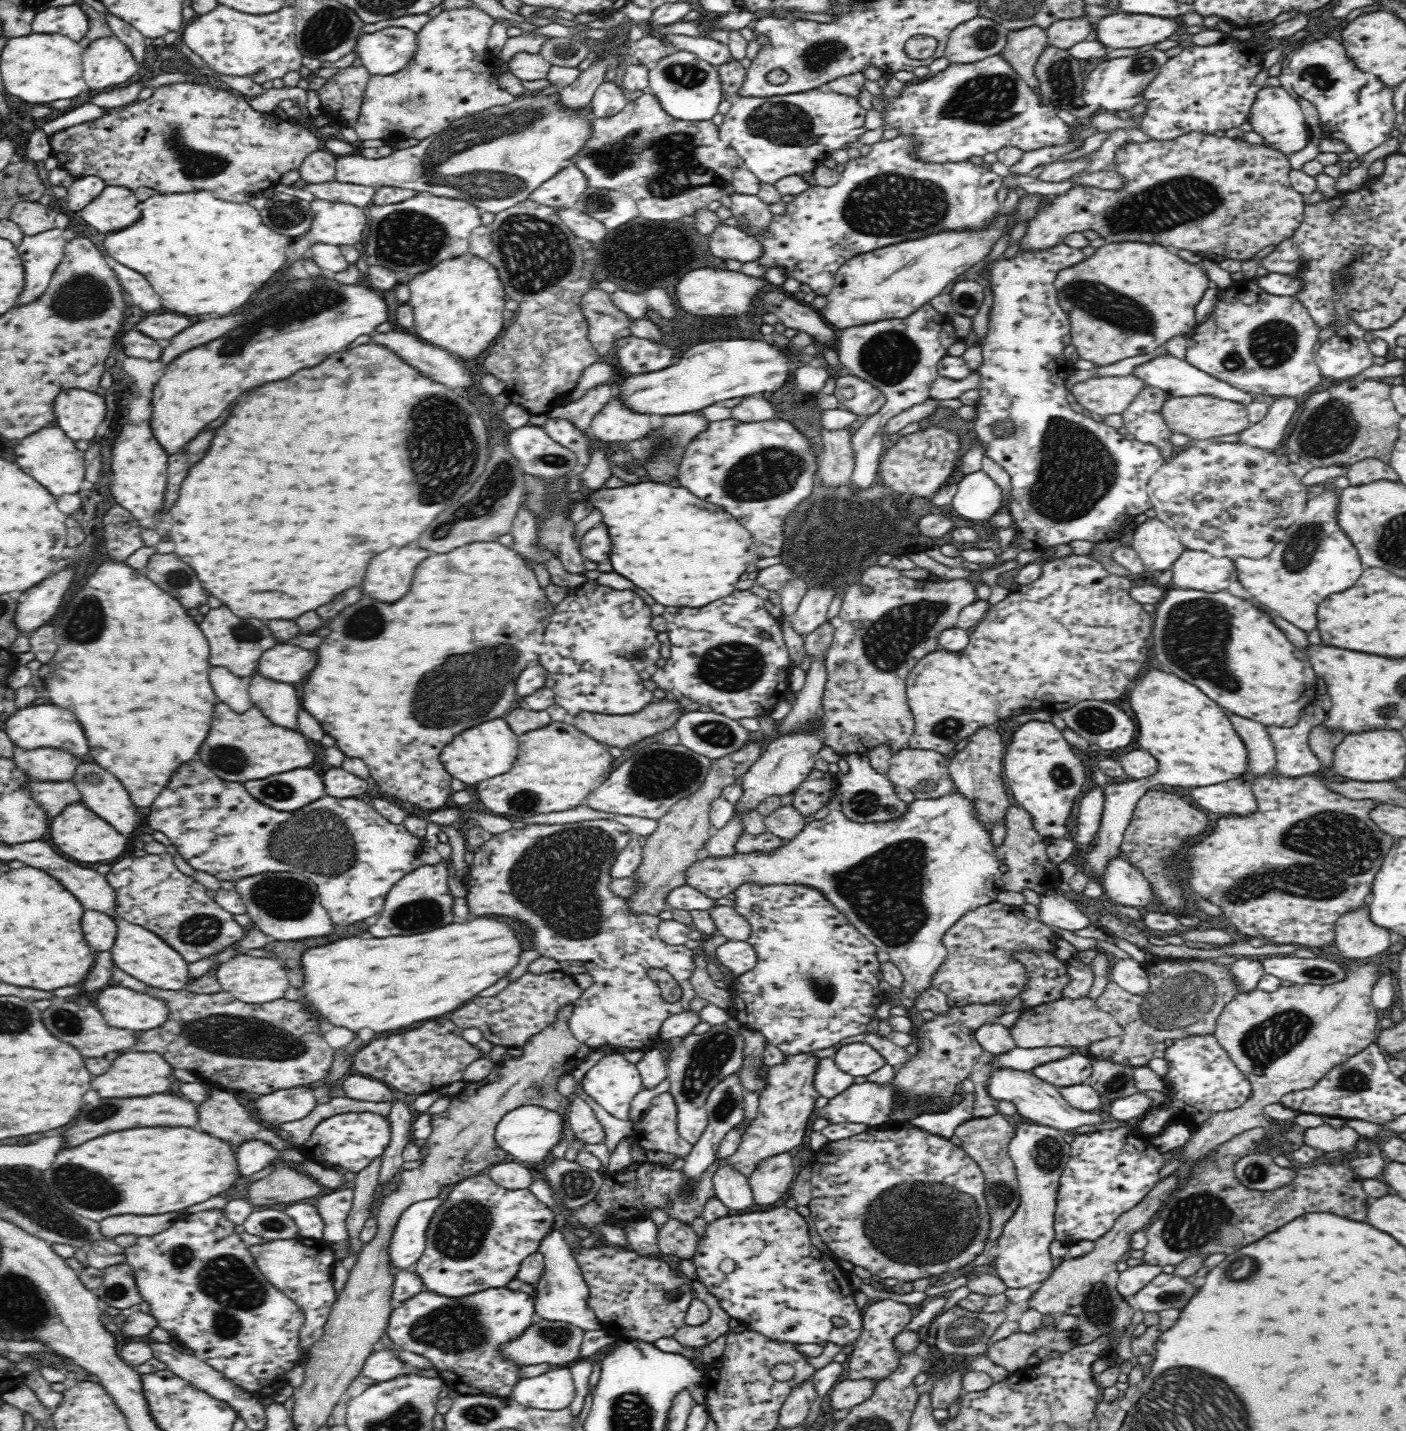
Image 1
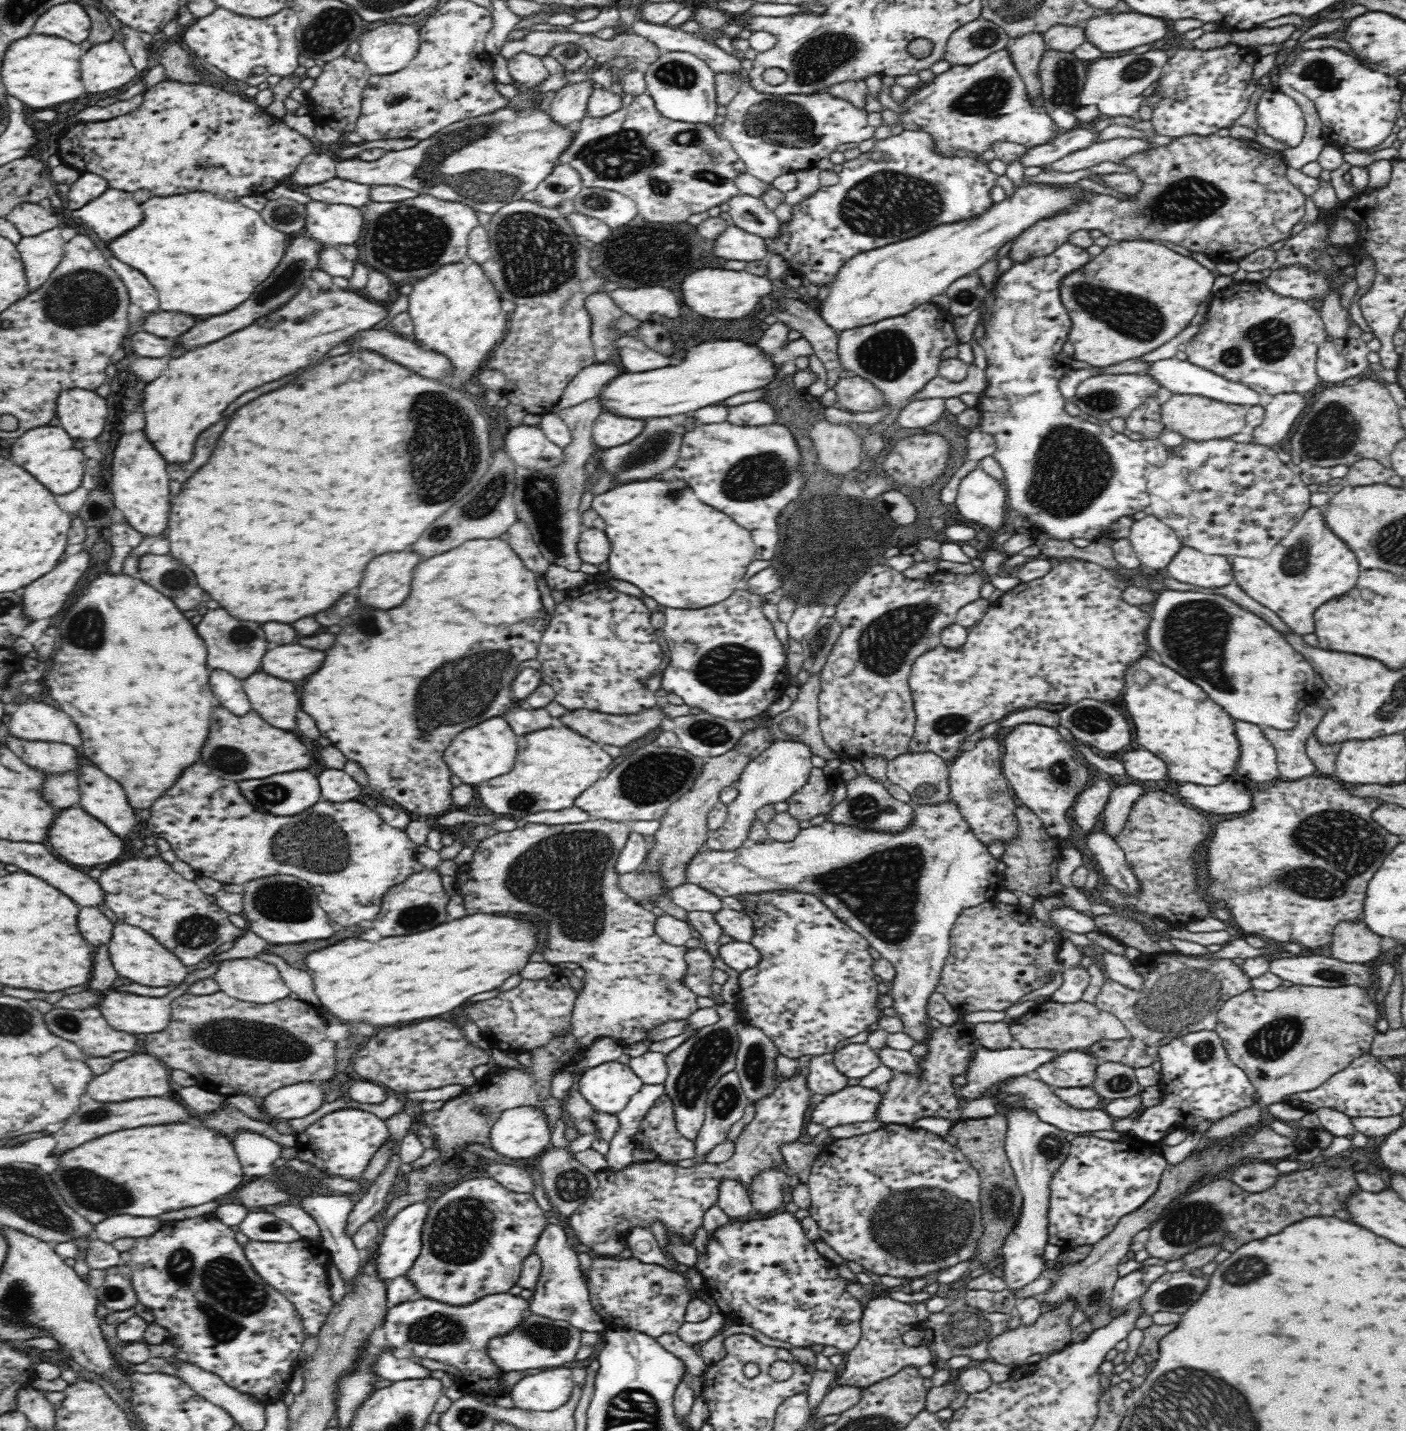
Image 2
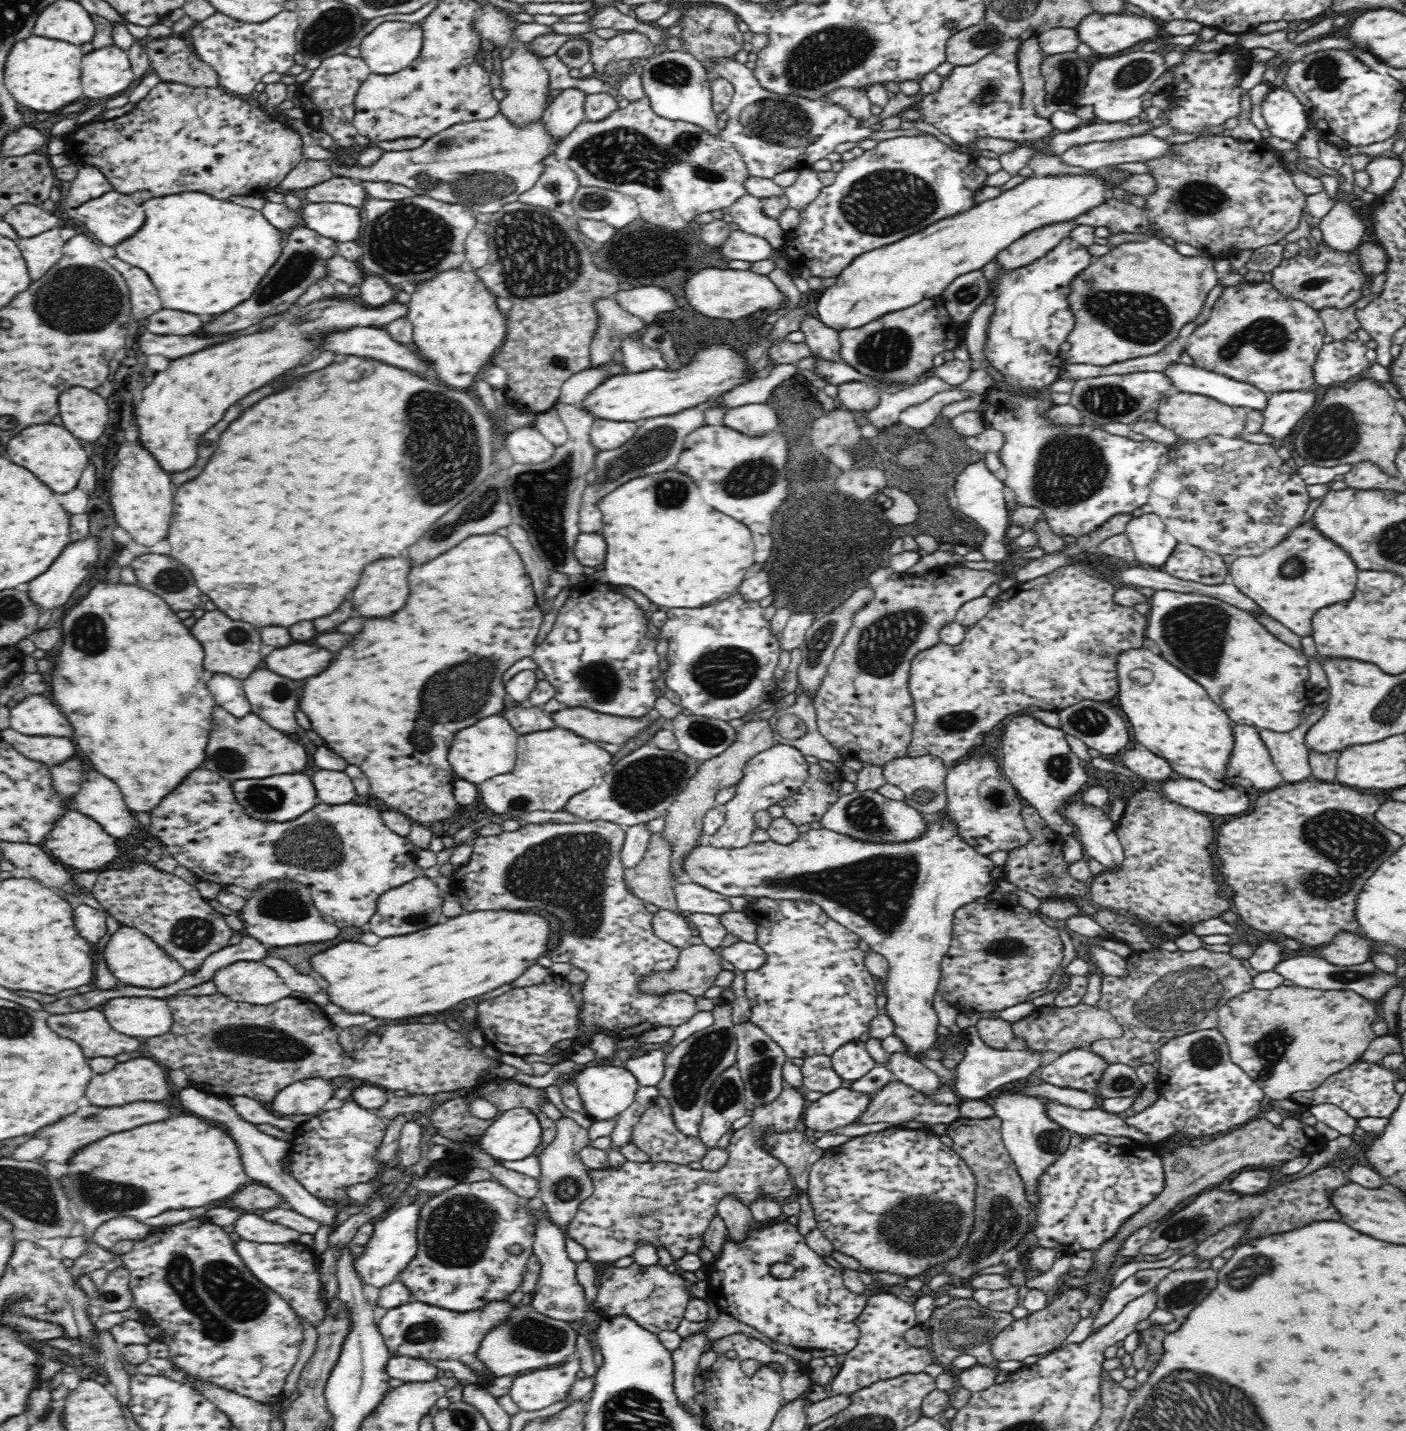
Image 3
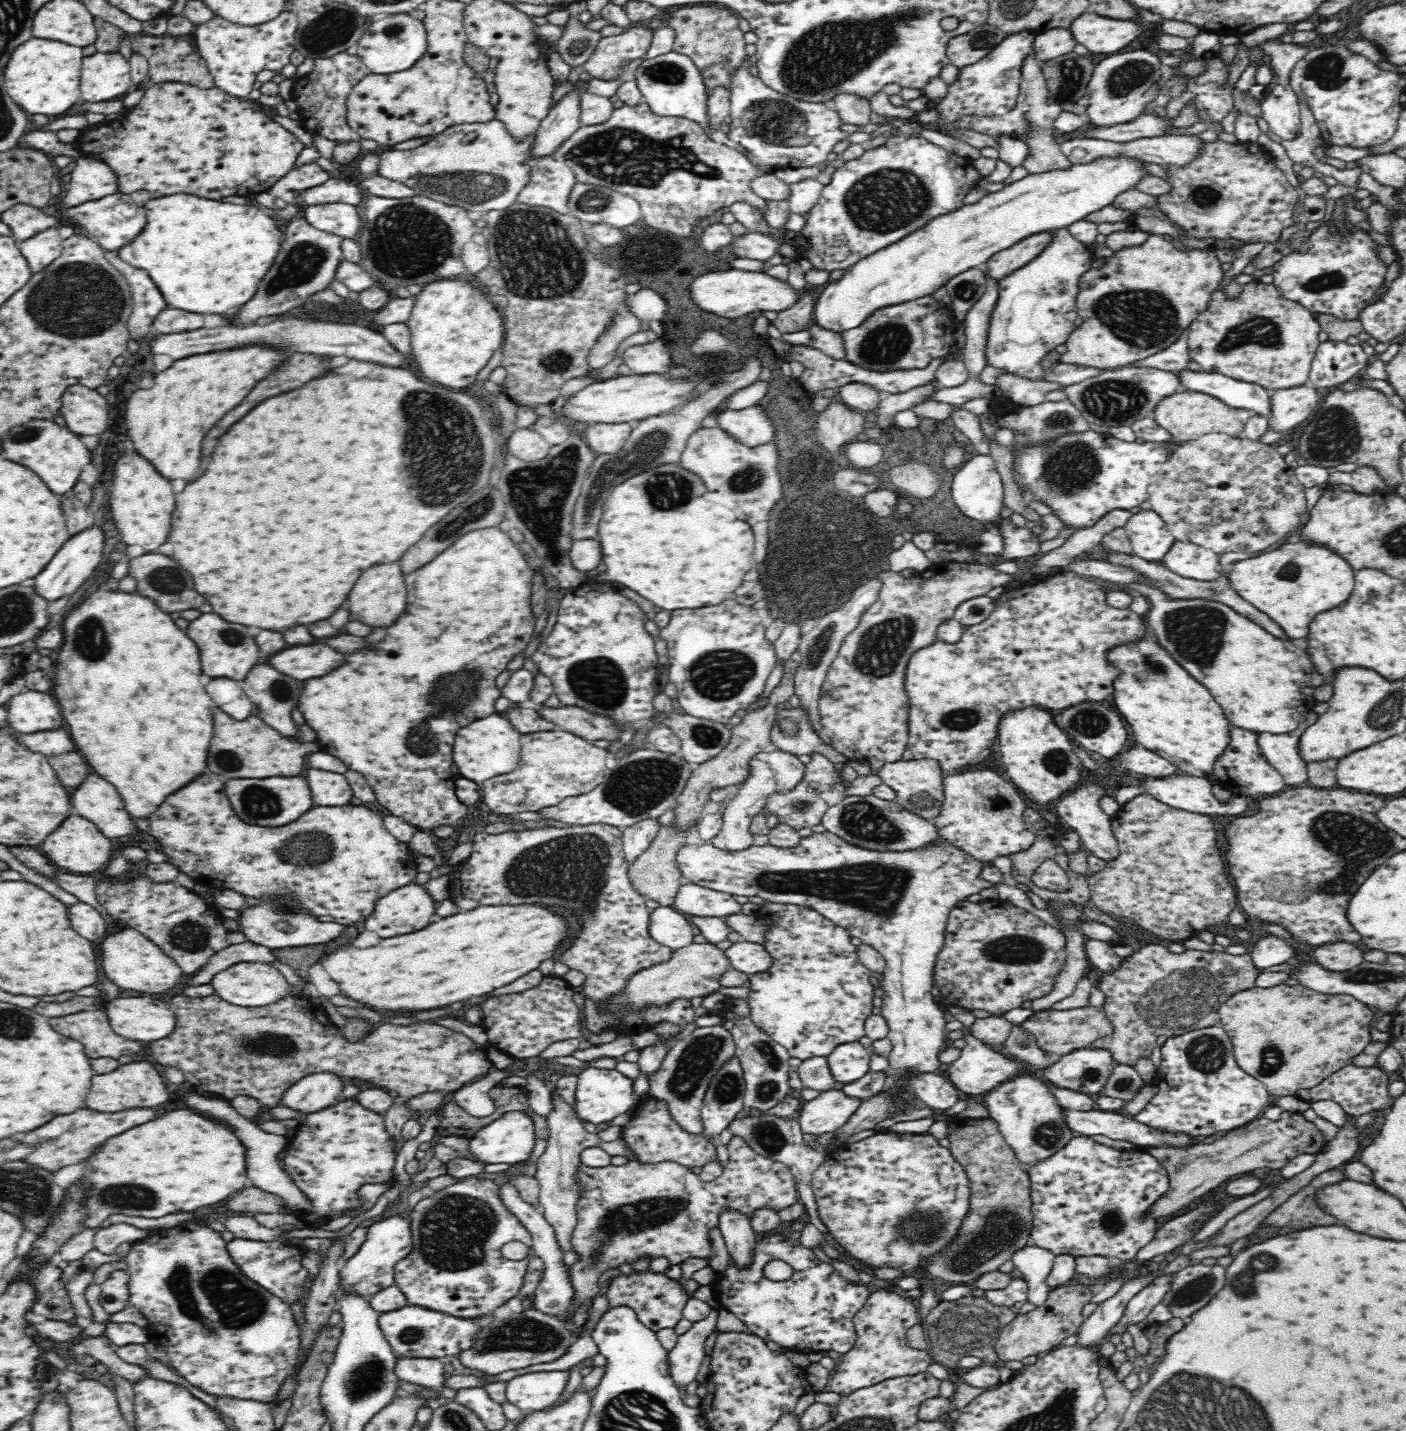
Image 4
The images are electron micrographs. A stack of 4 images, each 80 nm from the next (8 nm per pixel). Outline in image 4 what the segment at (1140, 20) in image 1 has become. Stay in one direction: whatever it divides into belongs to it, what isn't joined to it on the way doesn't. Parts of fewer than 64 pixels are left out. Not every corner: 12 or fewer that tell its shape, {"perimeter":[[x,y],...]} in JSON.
{"perimeter":[[1095,12],[1071,26],[1077,44],[1096,54],[1129,50],[1144,22]]}

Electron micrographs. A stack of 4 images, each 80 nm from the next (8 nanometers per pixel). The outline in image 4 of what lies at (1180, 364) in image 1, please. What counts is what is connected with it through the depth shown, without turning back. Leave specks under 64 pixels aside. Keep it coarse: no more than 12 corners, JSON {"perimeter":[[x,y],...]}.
{"perimeter":[[1182,368],[1184,391],[1270,414],[1271,391],[1219,372]]}

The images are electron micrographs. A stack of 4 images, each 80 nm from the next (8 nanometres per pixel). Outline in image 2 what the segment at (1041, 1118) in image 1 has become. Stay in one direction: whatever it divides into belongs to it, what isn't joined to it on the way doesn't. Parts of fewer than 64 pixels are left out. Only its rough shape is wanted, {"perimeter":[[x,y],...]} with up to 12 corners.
{"perimeter":[[1029,1075],[998,1084],[1020,1105],[1066,1133],[1112,1130],[1100,1109],[1080,1110]]}

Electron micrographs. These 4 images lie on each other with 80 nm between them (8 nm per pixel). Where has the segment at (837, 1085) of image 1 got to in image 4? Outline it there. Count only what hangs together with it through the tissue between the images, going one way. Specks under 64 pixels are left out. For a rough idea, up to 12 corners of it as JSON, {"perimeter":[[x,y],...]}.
{"perimeter":[[827,1057],[802,1061],[797,1072],[804,1089],[834,1089]]}

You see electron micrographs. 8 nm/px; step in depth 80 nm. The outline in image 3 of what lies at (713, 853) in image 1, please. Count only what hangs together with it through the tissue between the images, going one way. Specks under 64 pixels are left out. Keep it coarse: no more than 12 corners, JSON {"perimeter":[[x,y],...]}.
{"perimeter":[[776,743],[745,765],[709,845],[750,844],[756,812],[806,782],[810,764]]}

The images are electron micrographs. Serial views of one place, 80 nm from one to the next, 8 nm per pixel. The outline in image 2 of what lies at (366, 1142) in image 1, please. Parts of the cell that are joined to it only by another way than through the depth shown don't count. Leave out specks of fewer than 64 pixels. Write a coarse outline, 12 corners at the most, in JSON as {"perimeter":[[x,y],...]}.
{"perimeter":[[337,1110],[297,1136],[302,1162],[358,1181],[386,1119]]}

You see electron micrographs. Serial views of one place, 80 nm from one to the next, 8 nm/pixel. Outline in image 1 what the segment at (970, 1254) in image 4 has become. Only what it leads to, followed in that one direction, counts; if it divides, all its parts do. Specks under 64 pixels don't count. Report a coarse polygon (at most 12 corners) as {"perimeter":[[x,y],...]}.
{"perimeter":[[998,1113],[955,1130],[961,1148],[985,1176],[999,1238],[1020,1204],[1016,1167],[1008,1155],[1014,1126]]}

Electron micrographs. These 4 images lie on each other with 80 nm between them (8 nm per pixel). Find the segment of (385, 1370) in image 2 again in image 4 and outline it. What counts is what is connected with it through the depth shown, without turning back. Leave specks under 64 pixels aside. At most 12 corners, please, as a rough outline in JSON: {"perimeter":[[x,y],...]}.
{"perimeter":[[400,1357],[392,1372],[414,1386],[439,1388],[449,1401],[444,1385],[443,1360]]}

